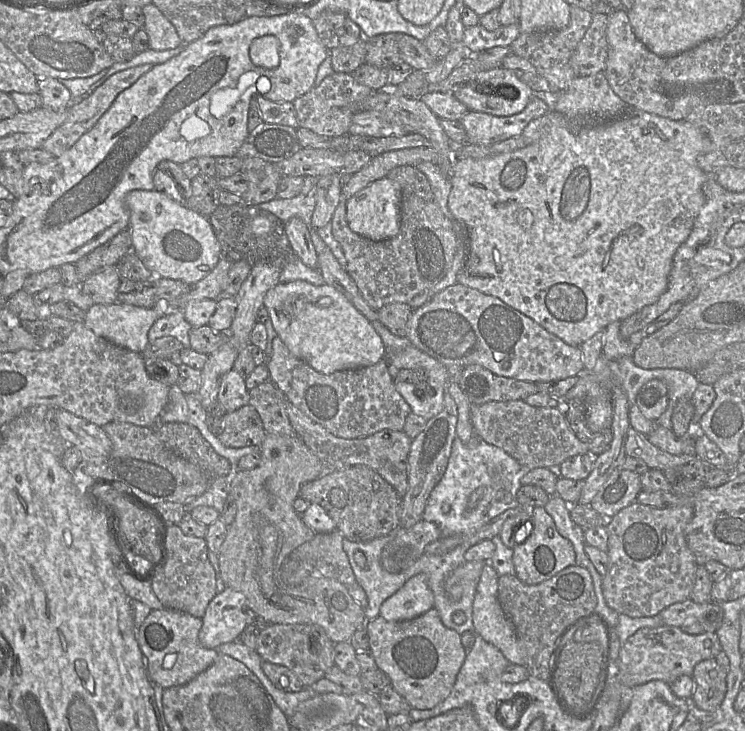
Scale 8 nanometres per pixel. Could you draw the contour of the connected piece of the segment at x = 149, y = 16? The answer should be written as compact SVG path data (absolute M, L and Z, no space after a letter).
M153 3L142 7L142 12L150 49L162 51L182 45L175 27Z

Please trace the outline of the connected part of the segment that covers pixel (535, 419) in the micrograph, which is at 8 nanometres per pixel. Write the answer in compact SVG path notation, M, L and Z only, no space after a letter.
M524 400L489 401L470 405L470 421L477 436L501 448L529 469L560 465L570 457L589 453L588 447L571 430L559 407L531 406Z

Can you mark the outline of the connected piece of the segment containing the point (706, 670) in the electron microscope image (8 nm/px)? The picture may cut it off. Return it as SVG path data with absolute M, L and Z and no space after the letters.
M716 659L699 662L693 670L691 704L704 711L715 711L722 704L727 691L727 671Z

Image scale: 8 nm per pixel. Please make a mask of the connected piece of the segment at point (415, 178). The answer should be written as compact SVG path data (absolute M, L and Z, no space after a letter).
M413 166L393 168L386 177L396 181L402 191L400 227L395 236L383 241L372 241L353 232L346 220L347 200L342 196L330 222L332 234L341 245L347 261L345 271L356 284L362 298L375 311L395 302L407 304L415 296L430 290L444 278L456 252L455 229L438 207L427 177Z

